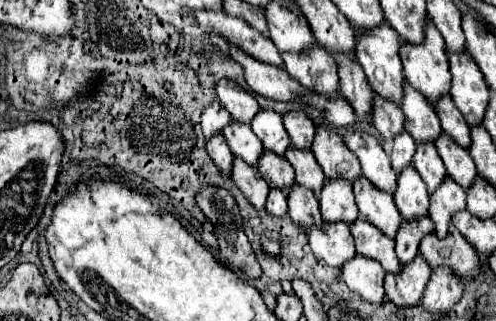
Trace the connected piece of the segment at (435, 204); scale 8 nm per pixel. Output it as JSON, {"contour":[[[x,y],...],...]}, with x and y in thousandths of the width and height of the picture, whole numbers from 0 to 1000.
{"contour":[[[899,551],[899,570],[867,614],[867,682],[875,688],[883,745],[903,732],[903,707],[923,657],[940,657],[940,595]]]}

